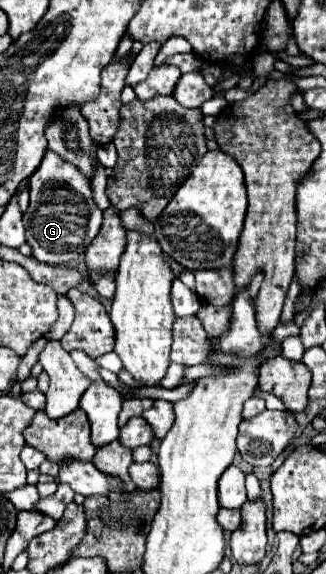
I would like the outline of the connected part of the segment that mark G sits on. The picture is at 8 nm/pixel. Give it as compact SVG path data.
M45 149L43 161L31 175L31 203L23 215L27 243L33 247L33 257L47 265L65 265L77 259L87 245L97 237L103 213L93 201L91 179L73 163L63 163L55 151Z

